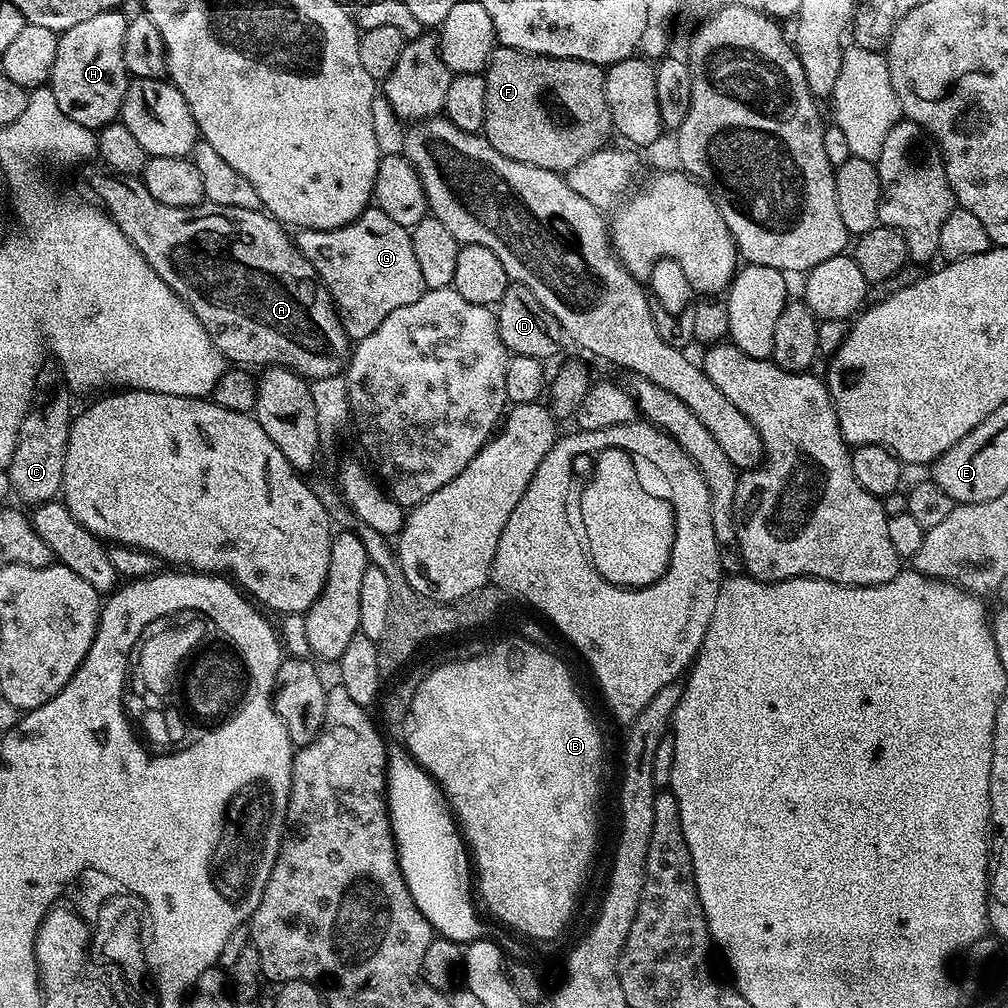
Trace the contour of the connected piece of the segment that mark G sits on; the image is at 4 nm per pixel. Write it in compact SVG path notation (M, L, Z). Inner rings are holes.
M365 208L354 222L334 230L299 229L294 236L296 248L314 266L320 281L332 295L336 312L349 341L374 334L389 314L401 306L418 302L426 291L418 258L414 258L412 234L394 222L380 208Z

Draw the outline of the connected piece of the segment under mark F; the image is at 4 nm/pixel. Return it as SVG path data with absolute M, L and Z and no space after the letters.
M497 47L483 73L486 82L486 118L482 135L498 154L506 154L514 162L538 166L561 174L568 173L584 158L603 149L613 135L610 107L604 89L605 69L599 64L567 60L553 56L536 56L513 48Z

